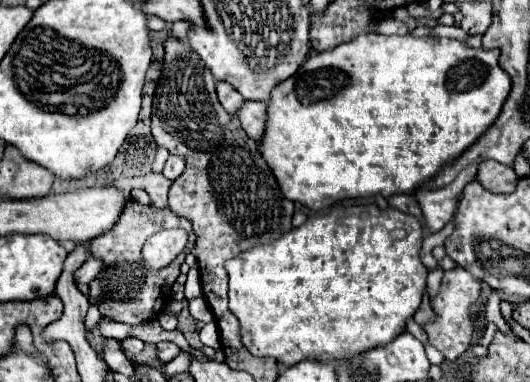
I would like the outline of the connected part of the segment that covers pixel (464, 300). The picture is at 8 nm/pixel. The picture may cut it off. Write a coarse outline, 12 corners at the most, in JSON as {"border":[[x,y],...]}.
{"border":[[462,266],[444,272],[422,328],[448,360],[472,346],[468,308],[480,282]]}

